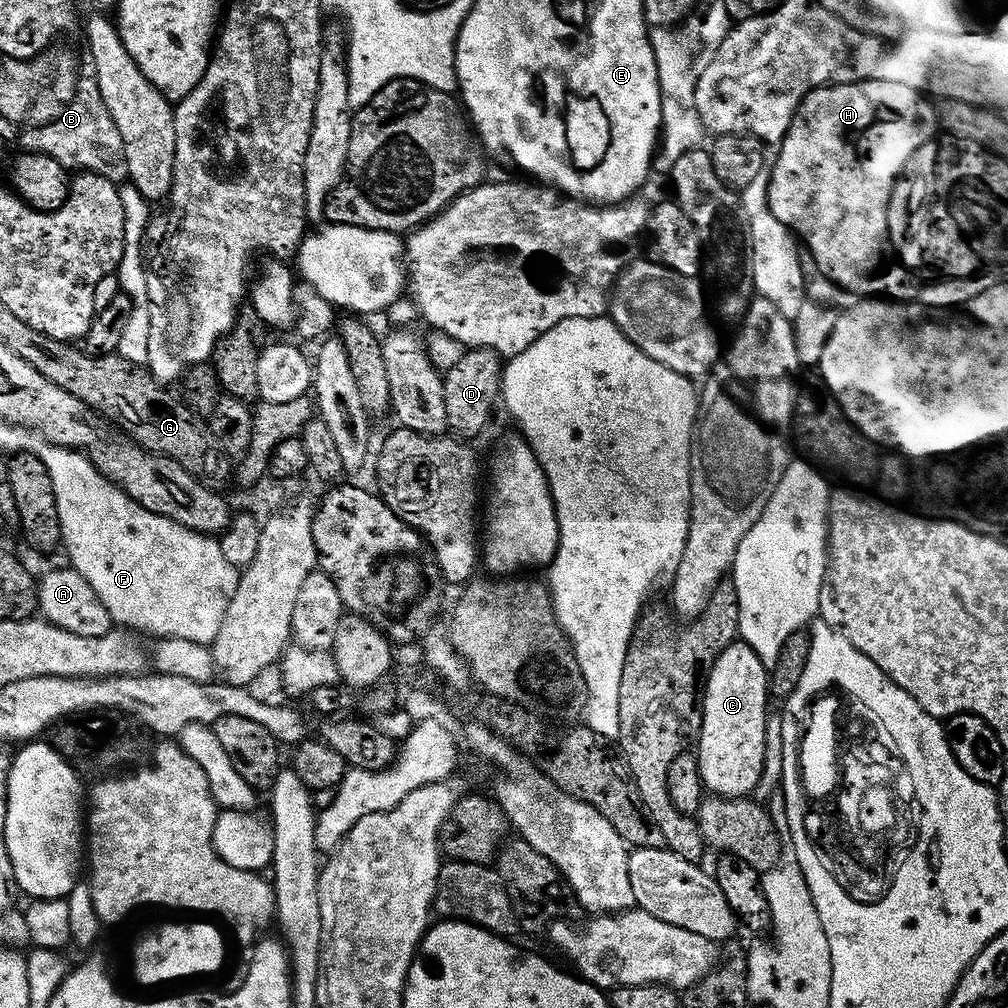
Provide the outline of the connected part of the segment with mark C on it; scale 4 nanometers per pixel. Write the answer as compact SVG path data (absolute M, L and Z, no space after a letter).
M733 642L718 654L718 662L708 675L704 690L704 706L700 713L702 726L698 729L696 761L700 767L700 777L709 793L729 798L748 798L760 784L764 772L764 739L768 736L768 681L769 669L760 661L760 656L748 644Z

